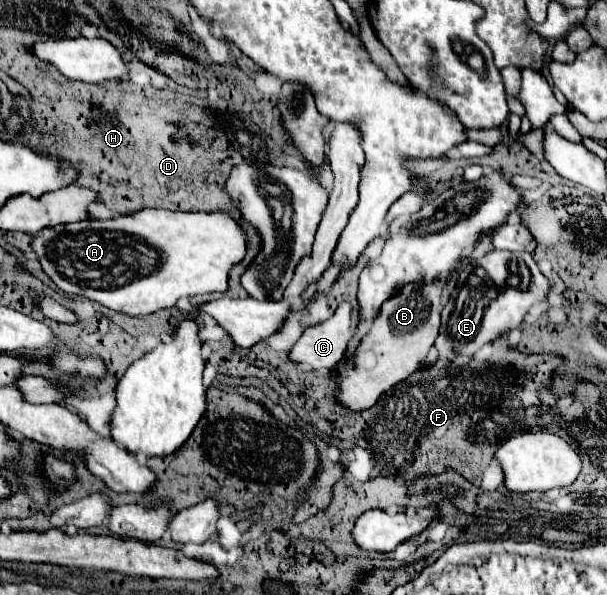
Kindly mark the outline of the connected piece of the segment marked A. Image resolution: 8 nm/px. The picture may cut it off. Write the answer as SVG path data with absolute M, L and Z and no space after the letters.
M145 208L131 216L115 220L85 220L77 224L61 224L45 228L33 240L43 270L67 294L87 296L111 310L131 316L147 316L163 308L171 308L179 298L227 292L229 274L247 252L247 232L225 212L171 212Z

